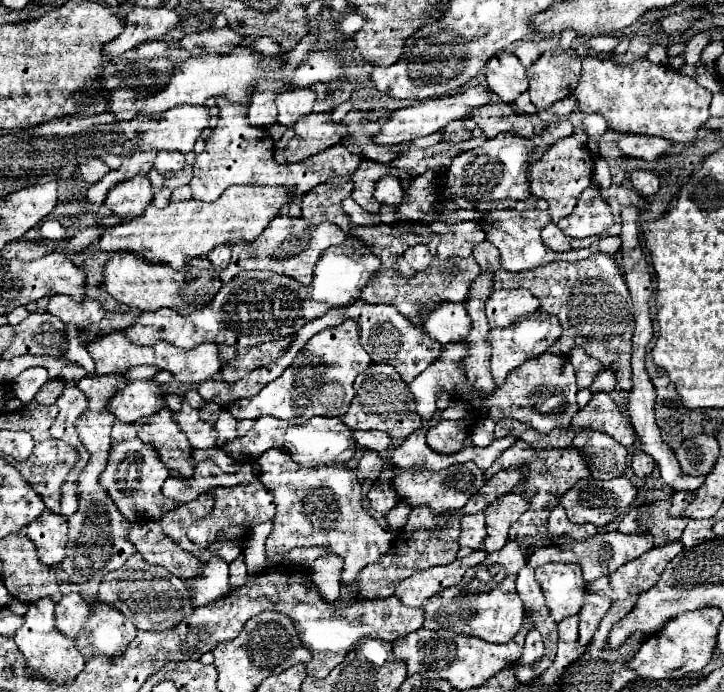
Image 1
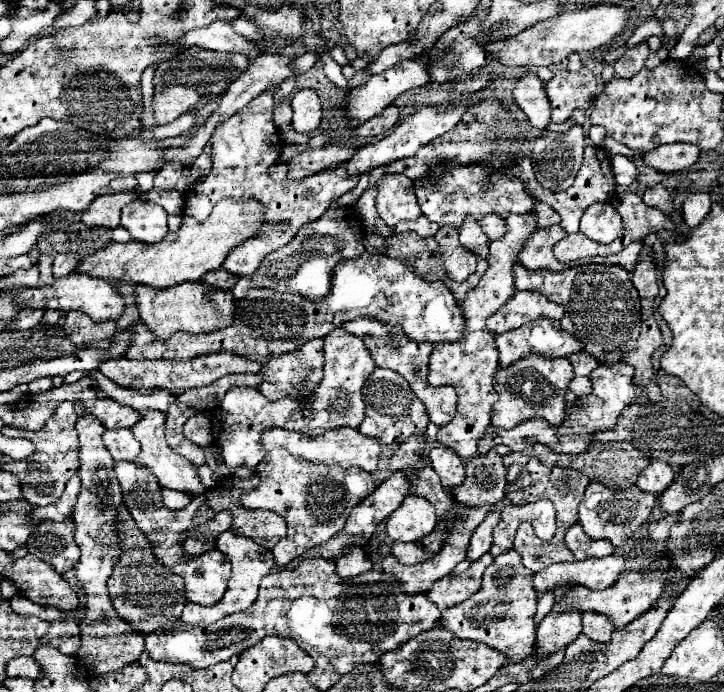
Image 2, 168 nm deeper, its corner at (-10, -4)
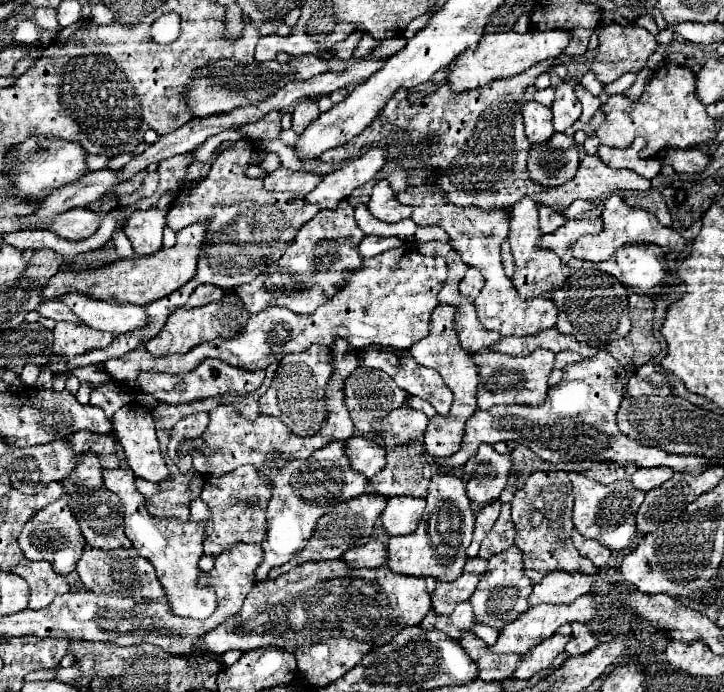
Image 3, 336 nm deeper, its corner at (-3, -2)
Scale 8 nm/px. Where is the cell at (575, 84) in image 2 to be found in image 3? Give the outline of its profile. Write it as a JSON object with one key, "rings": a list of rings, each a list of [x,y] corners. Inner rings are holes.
{"rings":[[[567,80],[555,90],[555,102],[551,108],[555,132],[565,132],[581,116],[581,102],[575,96],[575,84],[575,80]]]}

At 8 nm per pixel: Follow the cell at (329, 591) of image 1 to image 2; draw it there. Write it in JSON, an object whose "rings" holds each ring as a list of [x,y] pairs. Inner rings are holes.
{"rings":[[[354,546],[348,554],[344,554],[336,560],[336,574],[342,580],[356,578],[356,576],[360,576],[362,572],[366,572],[370,568],[372,568],[372,562],[366,556],[366,552],[362,550],[362,546]]]}

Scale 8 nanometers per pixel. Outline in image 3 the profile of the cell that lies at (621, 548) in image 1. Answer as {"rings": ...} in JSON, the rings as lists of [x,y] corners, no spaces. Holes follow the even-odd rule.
{"rings":[[[553,572],[543,578],[543,582],[533,586],[533,594],[529,596],[529,606],[537,606],[541,602],[547,604],[571,604],[575,598],[587,594],[593,586],[593,578],[585,578],[585,574],[561,574]]]}

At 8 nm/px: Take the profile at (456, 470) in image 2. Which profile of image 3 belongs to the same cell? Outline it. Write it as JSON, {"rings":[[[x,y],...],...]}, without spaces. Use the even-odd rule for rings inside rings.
{"rings":[[[435,474],[427,490],[427,506],[423,518],[413,534],[389,538],[389,568],[405,576],[433,576],[441,582],[453,582],[461,576],[465,566],[465,550],[471,544],[475,514],[461,478],[453,474]]]}

